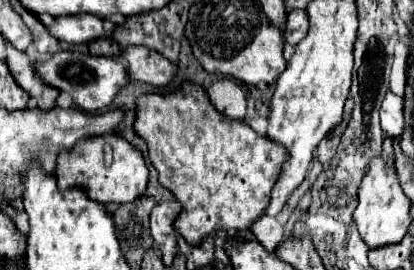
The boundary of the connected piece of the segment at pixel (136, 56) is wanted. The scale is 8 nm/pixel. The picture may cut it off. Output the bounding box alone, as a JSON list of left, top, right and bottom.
[121,46,177,88]

